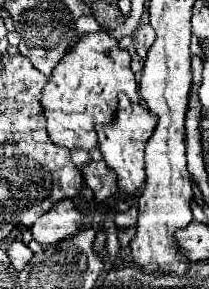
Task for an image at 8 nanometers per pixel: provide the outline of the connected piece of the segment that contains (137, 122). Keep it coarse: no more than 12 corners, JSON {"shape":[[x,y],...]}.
{"shape":[[119,95],[99,149],[133,195],[145,181],[143,151],[157,115]]}

